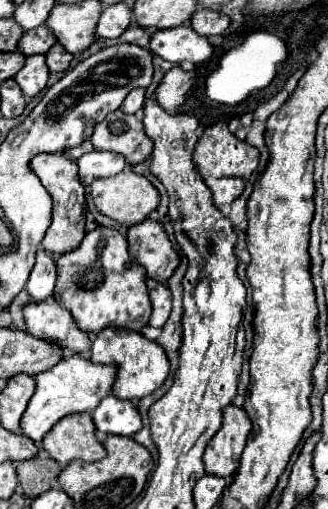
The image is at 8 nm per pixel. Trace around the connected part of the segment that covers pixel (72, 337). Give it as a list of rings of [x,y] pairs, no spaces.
[[[29,302],[23,308],[27,332],[47,342],[57,342],[61,348],[71,352],[89,352],[91,338],[79,330],[71,314],[57,302]]]

